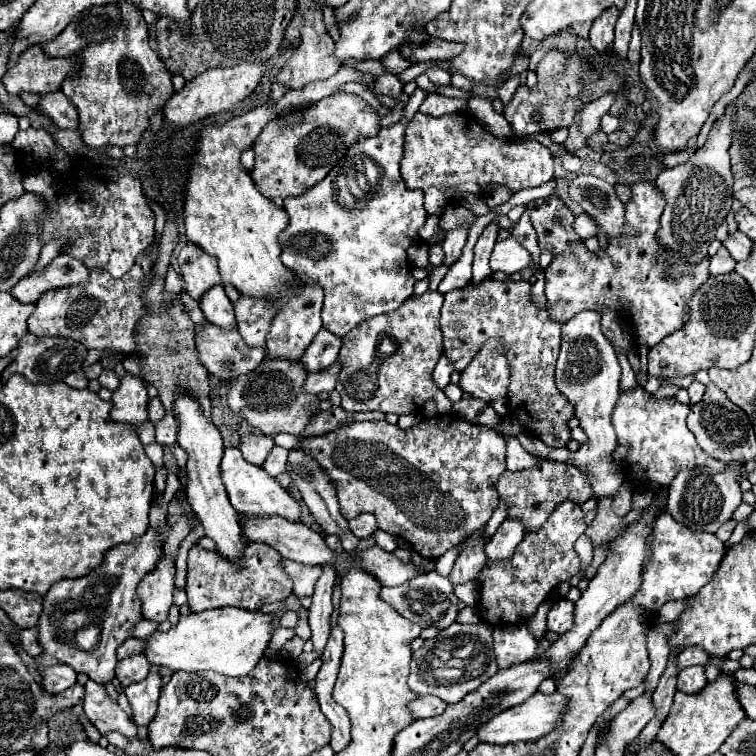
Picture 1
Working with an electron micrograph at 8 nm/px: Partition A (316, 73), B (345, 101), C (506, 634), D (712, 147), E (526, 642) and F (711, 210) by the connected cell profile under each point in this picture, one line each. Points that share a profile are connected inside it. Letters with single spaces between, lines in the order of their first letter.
A
B
C E
D F

